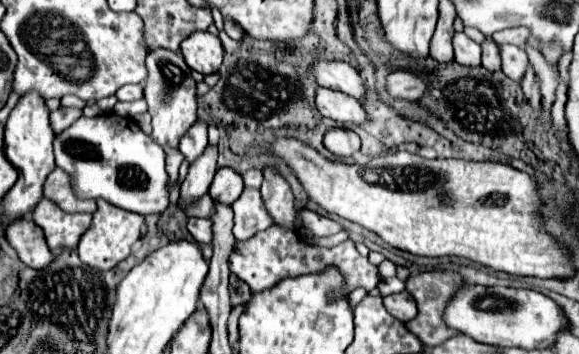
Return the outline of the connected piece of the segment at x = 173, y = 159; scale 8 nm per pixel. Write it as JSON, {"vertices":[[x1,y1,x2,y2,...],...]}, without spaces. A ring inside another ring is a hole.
{"vertices":[[164,149,166,151,166,171,168,171,168,189,176,183,178,179,178,169,180,169,180,163,184,161,182,153,180,151,174,151,174,149]]}

